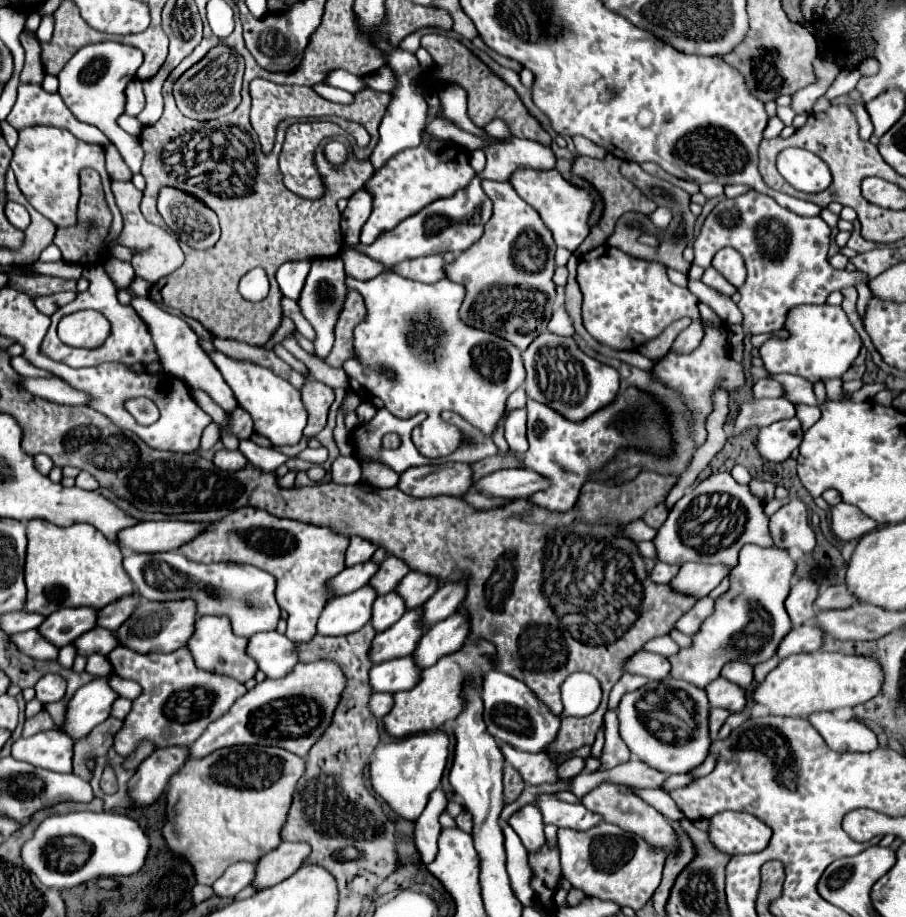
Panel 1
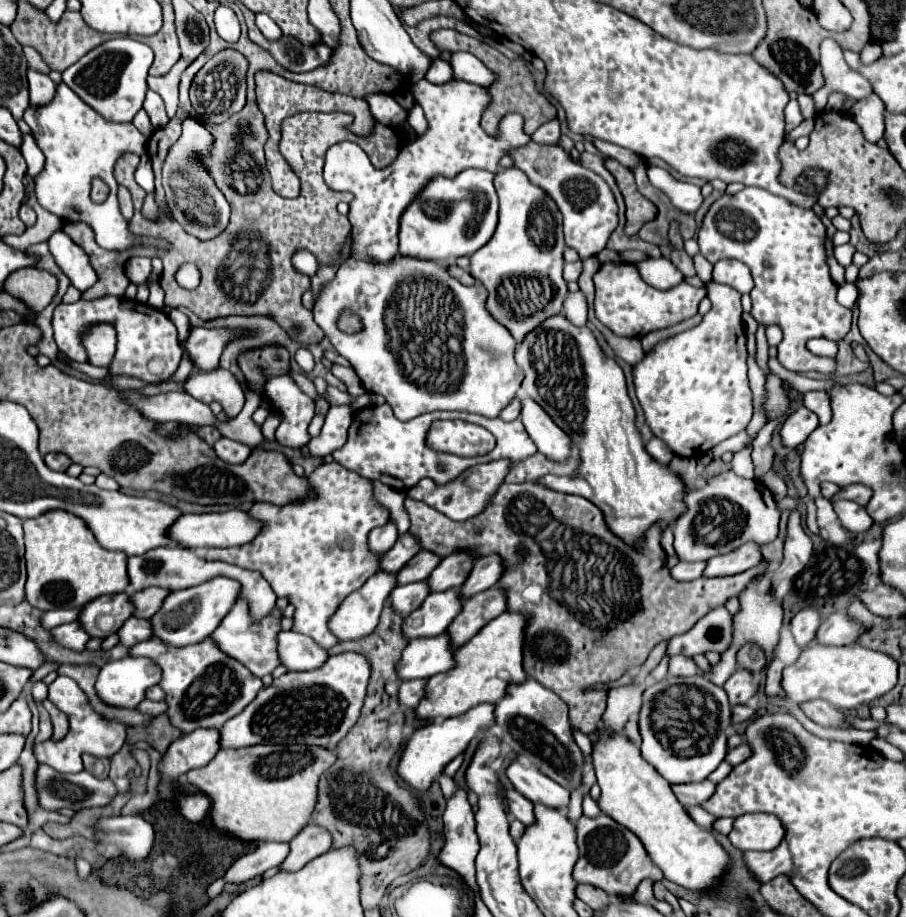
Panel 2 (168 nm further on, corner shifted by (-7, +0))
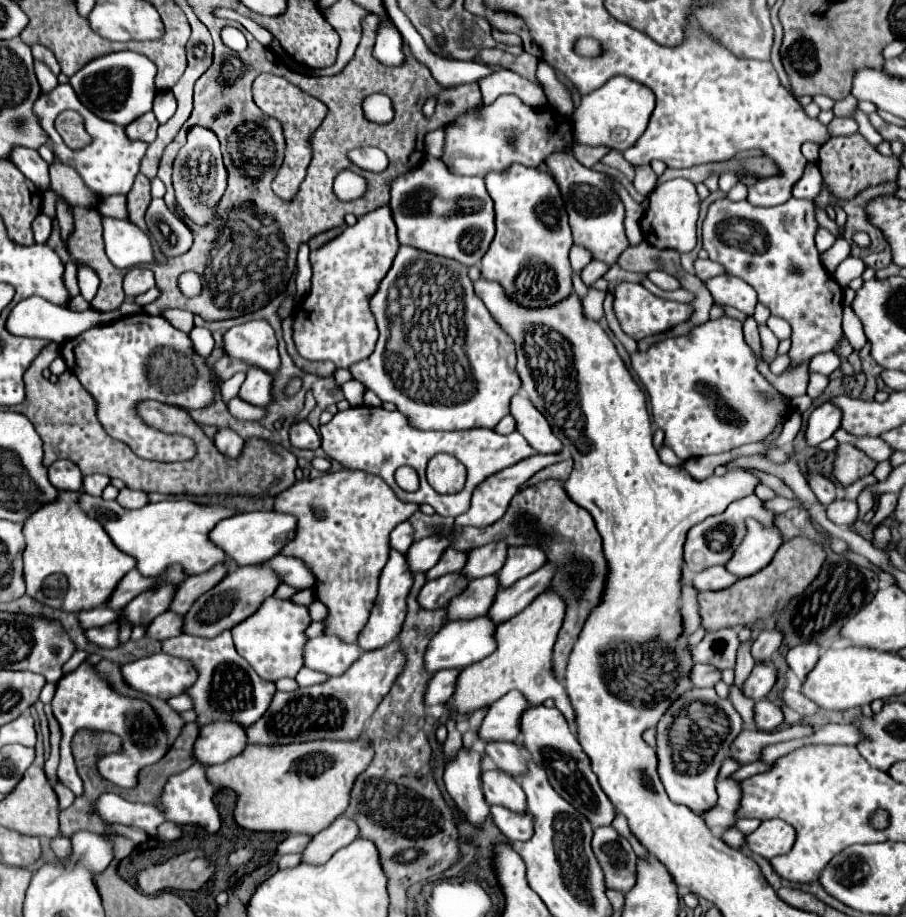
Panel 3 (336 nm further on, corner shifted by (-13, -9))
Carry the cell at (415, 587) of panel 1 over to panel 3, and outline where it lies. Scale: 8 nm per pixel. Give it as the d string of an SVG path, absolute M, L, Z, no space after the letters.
M488 543L486 547L478 547L468 553L468 563L462 573L470 579L494 575L502 569L502 563L506 561L506 551L506 543Z

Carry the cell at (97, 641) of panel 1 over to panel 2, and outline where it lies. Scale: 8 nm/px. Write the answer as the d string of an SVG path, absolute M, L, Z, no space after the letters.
M128 618L128 622L124 622L124 626L118 630L118 638L122 646L134 646L136 642L144 642L148 638L152 638L152 626L150 620L140 620L140 618Z

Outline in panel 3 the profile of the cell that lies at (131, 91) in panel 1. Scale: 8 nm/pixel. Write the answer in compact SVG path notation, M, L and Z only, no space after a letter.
M160 91L154 99L154 115L160 123L166 123L174 115L176 107L178 105L176 105L176 99L174 99L172 91Z

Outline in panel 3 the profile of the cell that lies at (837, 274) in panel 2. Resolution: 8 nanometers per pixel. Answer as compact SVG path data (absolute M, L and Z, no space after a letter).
M818 229L818 233L816 233L816 247L818 247L820 253L830 249L834 245L834 241L836 241L836 237L828 229Z

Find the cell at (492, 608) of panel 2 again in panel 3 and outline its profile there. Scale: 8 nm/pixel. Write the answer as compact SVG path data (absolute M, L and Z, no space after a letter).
M550 563L542 565L538 571L522 577L518 583L498 591L488 615L494 623L502 623L514 615L518 615L530 601L534 601L540 593L550 587L550 575L554 575L554 567Z

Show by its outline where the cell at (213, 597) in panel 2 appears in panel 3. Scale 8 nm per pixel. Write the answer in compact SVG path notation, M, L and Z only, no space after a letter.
M268 565L236 567L236 571L226 575L226 579L222 579L222 583L218 583L218 587L210 589L206 595L202 595L192 605L192 609L186 613L184 633L212 639L212 637L220 635L222 631L232 629L240 621L244 621L246 617L254 615L258 611L258 607L262 605L262 601L268 599L270 595L274 595L278 585L280 585L278 573L274 573L274 569L270 569Z

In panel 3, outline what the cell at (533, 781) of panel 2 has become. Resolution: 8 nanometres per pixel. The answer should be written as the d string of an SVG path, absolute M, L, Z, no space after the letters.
M488 741L484 745L484 753L486 757L490 757L496 767L500 767L502 771L510 773L512 777L520 777L522 771L526 771L526 761L520 753L520 747L516 743L510 741Z

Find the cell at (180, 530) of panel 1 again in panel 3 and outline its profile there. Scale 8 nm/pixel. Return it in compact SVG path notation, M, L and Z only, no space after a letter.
M252 511L252 513L238 513L230 519L220 521L212 533L210 539L224 549L228 557L234 559L236 565L258 565L264 563L272 557L276 557L290 539L296 535L296 519L294 515L288 513L278 513L278 511Z

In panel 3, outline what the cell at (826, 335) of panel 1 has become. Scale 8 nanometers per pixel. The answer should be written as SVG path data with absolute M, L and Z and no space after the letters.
M772 315L772 317L768 319L768 323L766 323L766 325L774 331L774 335L776 335L778 339L788 339L788 337L790 337L790 325L788 325L782 317Z

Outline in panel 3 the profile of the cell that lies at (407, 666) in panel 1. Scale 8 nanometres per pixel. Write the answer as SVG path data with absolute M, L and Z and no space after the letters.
M480 615L474 619L458 619L458 621L448 621L430 641L424 663L426 669L430 673L436 673L440 669L464 669L472 663L482 661L484 657L488 657L494 649L496 649L496 639L494 639L494 631L496 631L496 623L490 623L492 619L488 615Z

